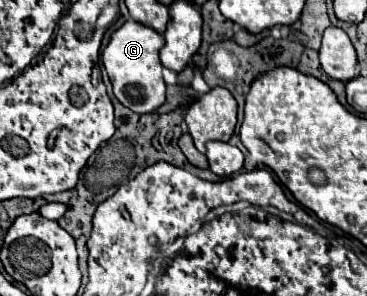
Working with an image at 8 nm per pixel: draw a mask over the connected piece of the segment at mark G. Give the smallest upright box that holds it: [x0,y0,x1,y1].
[102,20,166,114]

